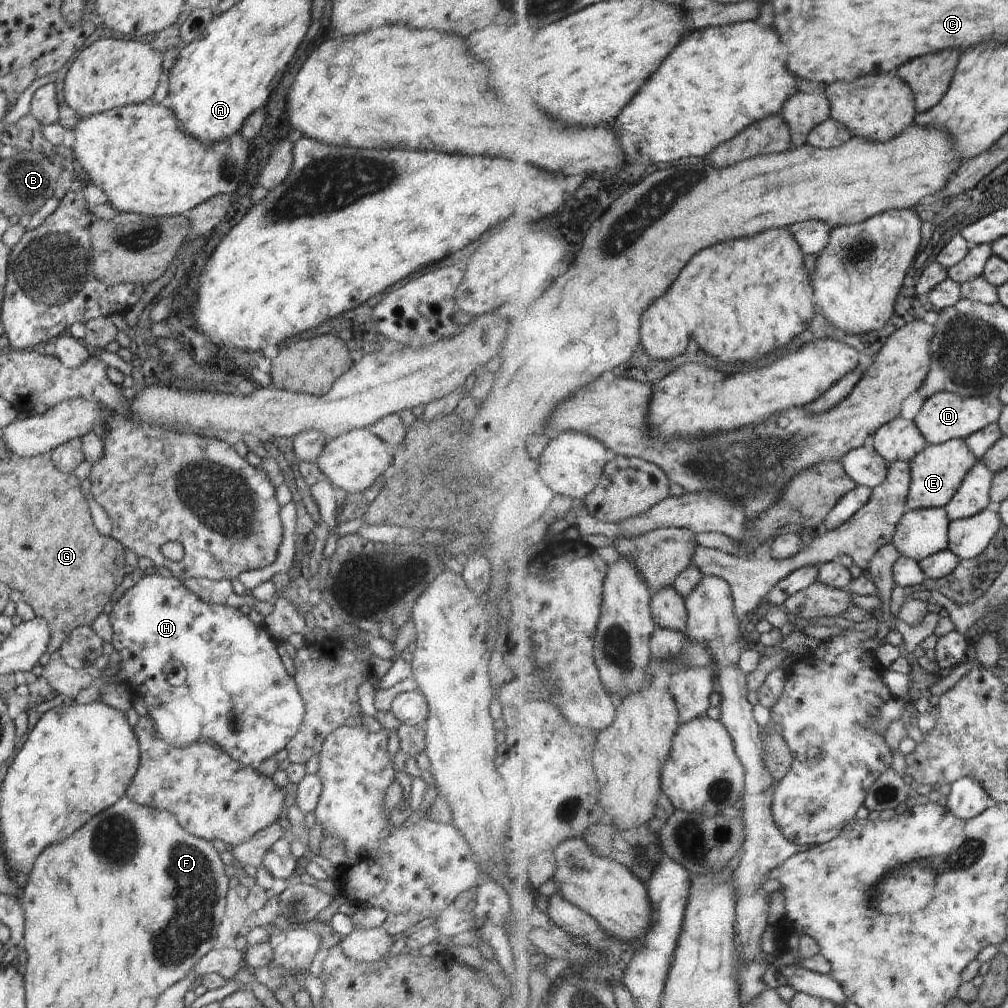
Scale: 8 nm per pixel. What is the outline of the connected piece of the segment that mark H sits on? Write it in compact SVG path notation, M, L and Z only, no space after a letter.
M144 575L134 586L130 587L114 604L112 612L108 614L108 620L112 627L111 644L113 650L120 654L120 661L117 665L118 672L110 677L95 678L91 685L83 688L76 696L75 702L87 705L95 702L102 702L100 699L102 688L110 682L124 683L130 693L134 690L133 697L142 698L146 704L147 715L154 723L154 728L162 740L171 743L177 747L190 746L192 743L205 742L216 745L218 748L225 750L234 760L246 766L257 768L257 766L280 752L282 748L288 746L291 738L298 734L298 728L303 721L305 713L305 702L300 696L294 677L288 674L282 664L280 655L276 650L278 643L271 638L264 626L255 625L247 615L243 615L238 608L229 607L217 603L207 603L198 595L195 595L182 580L174 577L161 577L160 575Z

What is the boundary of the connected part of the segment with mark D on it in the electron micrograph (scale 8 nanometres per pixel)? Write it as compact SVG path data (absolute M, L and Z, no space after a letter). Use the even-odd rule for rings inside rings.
M948 391L935 394L924 402L914 421L922 429L930 445L941 445L954 439L967 439L987 426L1000 422L1005 404L999 392L994 391L979 397L967 397Z

